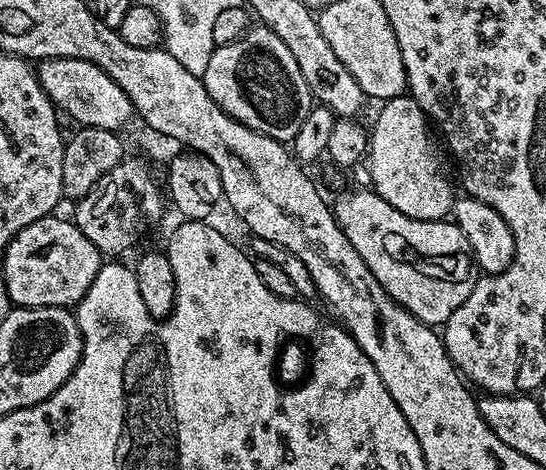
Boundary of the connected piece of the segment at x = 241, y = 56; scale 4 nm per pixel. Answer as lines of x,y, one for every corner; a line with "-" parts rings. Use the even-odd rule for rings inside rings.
263,25
253,26
242,38
225,47
217,47
202,78
210,97
225,113
272,139
291,141
314,105
294,53
286,49
278,33

